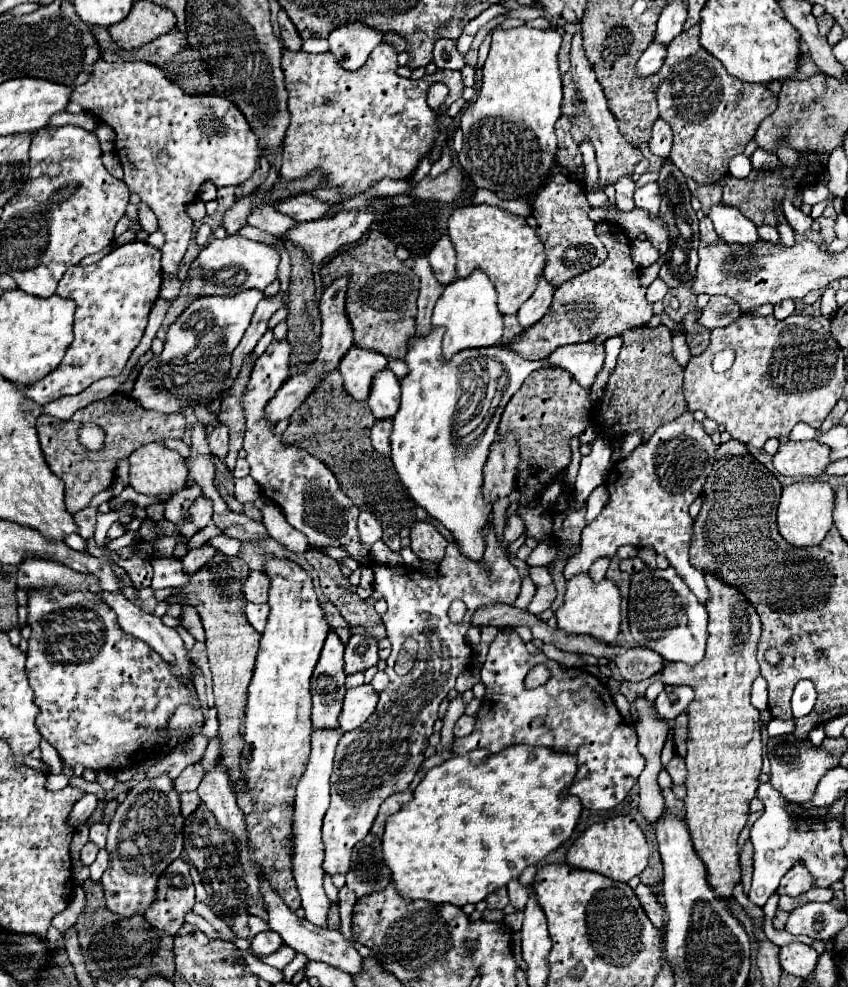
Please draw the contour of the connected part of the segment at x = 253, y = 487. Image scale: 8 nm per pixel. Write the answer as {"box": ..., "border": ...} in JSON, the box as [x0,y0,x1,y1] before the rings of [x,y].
{"box":[235,476,261,504],"border":[[[247,476],[247,478],[243,478],[243,480],[235,480],[235,498],[237,498],[241,504],[255,502],[259,496],[261,496],[259,486],[255,484],[255,480],[251,480],[251,476]]]}

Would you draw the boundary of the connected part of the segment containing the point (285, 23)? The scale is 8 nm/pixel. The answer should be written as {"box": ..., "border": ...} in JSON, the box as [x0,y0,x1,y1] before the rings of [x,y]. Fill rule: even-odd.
{"box":[279,12,303,52],"border":[[[279,12],[279,28],[281,28],[281,38],[283,38],[285,48],[287,48],[287,50],[291,50],[291,52],[299,52],[299,50],[301,50],[303,40],[299,38],[297,28],[291,24],[289,16],[287,16],[287,14],[283,14],[283,12]]]}

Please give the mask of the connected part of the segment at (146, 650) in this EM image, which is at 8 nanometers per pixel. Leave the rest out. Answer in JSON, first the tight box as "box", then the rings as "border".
{"box":[27,588,195,770],"border":[[[53,588],[53,590],[29,592],[27,624],[31,626],[33,632],[31,632],[29,650],[27,650],[27,676],[29,676],[29,684],[35,692],[35,704],[39,706],[37,730],[65,758],[65,764],[69,764],[69,766],[83,764],[85,768],[93,768],[93,770],[121,770],[121,768],[137,764],[139,760],[147,758],[149,754],[153,754],[159,748],[159,728],[163,728],[163,724],[167,724],[167,720],[171,718],[171,712],[175,712],[175,708],[179,704],[183,704],[183,700],[195,700],[195,692],[187,692],[187,688],[183,688],[183,684],[179,684],[179,680],[175,680],[175,676],[171,676],[171,668],[167,668],[167,662],[151,646],[147,646],[143,640],[139,640],[131,634],[125,634],[117,622],[115,612],[107,604],[91,606],[93,600],[95,600],[95,596],[87,590],[61,592],[59,588]]]}

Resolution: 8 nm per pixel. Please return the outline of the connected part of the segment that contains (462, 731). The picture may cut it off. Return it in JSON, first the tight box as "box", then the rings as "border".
{"box":[455,714,475,738],"border":[[[463,714],[463,716],[457,720],[457,724],[455,724],[455,738],[469,736],[469,732],[473,730],[473,724],[475,724],[475,720],[473,720],[471,716]]]}

